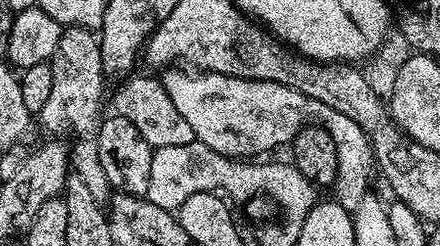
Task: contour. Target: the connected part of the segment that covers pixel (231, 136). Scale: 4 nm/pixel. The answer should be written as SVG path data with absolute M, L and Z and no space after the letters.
M169 69L162 74L161 82L181 117L193 127L196 140L230 158L257 157L283 143L290 144L305 127L324 127L331 134L339 166L333 184L334 198L354 213L359 202L369 194L371 171L373 175L377 167L373 145L361 125L340 110L278 82L248 80L215 71L194 73Z

